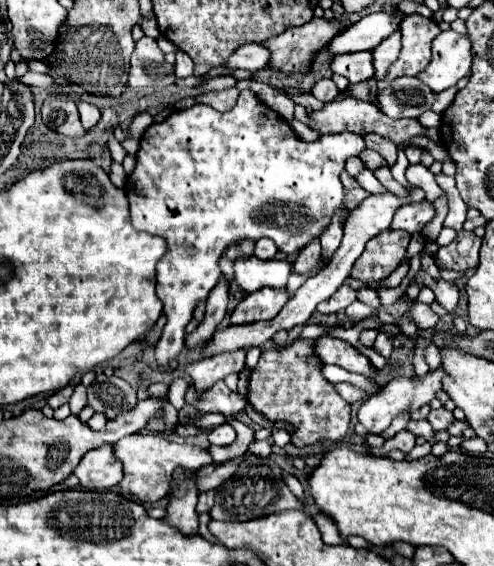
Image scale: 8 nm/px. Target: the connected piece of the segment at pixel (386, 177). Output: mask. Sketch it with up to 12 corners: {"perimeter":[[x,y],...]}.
{"perimeter":[[387,168],[375,172],[377,180],[397,198],[407,198],[403,188]]}

